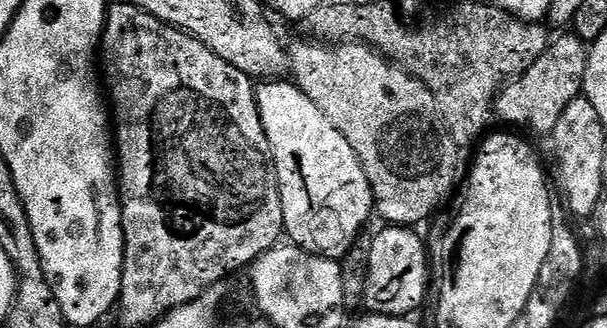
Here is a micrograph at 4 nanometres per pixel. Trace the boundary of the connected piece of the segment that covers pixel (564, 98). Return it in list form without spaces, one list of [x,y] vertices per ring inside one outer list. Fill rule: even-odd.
[[[559,34],[548,43],[545,54],[525,70],[495,98],[493,112],[496,117],[504,120],[504,125],[515,130],[528,128],[531,132],[554,133],[557,121],[561,118],[565,106],[573,102],[583,90],[585,70],[587,69],[588,45],[580,36],[574,34]]]

